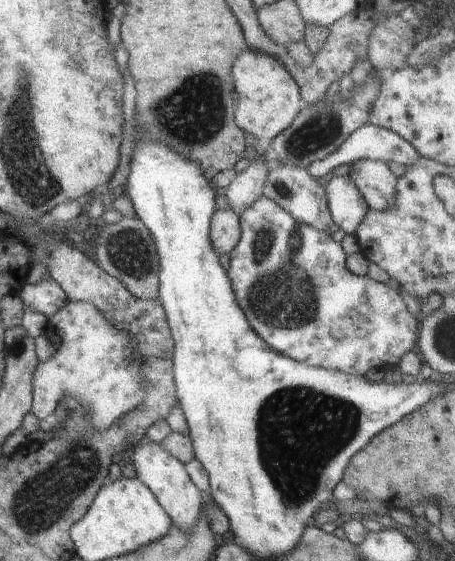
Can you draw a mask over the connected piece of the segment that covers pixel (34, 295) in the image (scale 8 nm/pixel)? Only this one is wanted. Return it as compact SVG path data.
M50 269L42 280L34 285L26 284L20 289L20 298L32 311L42 313L47 319L54 317L54 313L62 311L68 305L66 293L52 277Z

